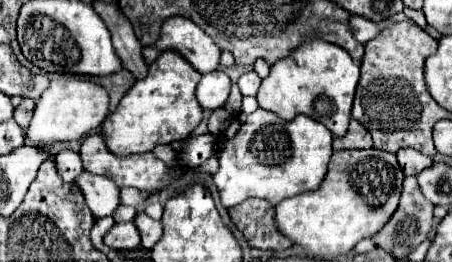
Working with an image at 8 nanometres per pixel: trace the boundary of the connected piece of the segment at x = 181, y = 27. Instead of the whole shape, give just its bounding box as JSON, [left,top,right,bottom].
[143,17,221,73]

